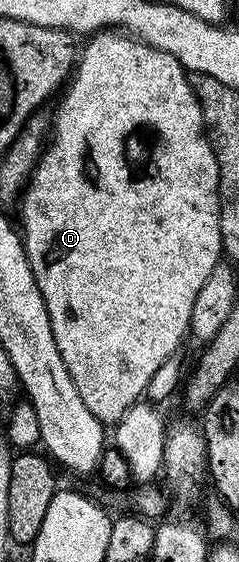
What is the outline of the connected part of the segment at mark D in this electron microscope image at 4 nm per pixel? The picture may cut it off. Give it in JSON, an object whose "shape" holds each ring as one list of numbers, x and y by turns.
{"shape":[[103,29,91,34,87,39,90,40,87,41,86,48,83,51,81,48,80,54,76,59,76,66,72,72,72,78,65,88,65,91,67,90,66,96,63,97,62,104,59,105,54,119,52,115,52,138,49,140,48,146,43,150,42,154,39,155,38,163,35,165,33,171,30,172,29,180,20,196,20,208,22,207,20,234,22,244,26,247,26,256,30,262,30,268,36,277,36,285,40,289,40,293,44,297,44,305,48,309,48,317,52,325,52,337,56,337,56,349,60,349,60,357,64,357,64,365,68,369,72,381,76,381,76,389,84,400,84,405,88,405,92,417,96,417,104,425,116,425,122,420,124,413,128,411,130,406,139,402,146,395,146,386,152,381,152,373,156,373,156,369,160,369,160,365,164,365,164,361,175,358,179,354,177,352,178,346,181,345,182,338,187,338,190,330,192,305,196,305,196,293,200,293,200,288,204,285,204,281,208,281,208,273,212,273,214,266,223,258,221,231,218,224,218,166,216,165,216,157,214,156,212,145,209,139,206,138,206,128,202,126,202,110,198,104,197,97,194,95,194,90,190,88,188,72,186,68,180,65,180,61,176,61,176,57,172,57,155,47,149,47,141,39,131,37,129,34,123,33,118,29]]}

